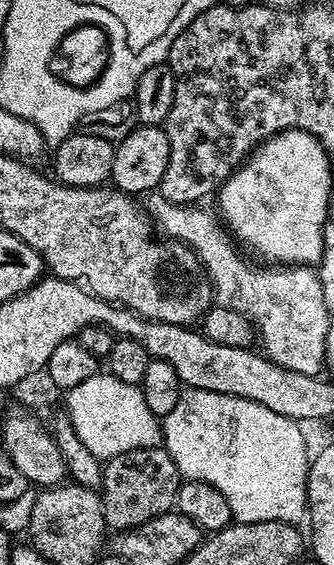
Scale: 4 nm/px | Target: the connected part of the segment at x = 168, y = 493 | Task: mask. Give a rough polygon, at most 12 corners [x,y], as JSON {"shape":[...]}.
{"shape":[[163,446],[107,460],[104,525],[171,512],[182,476]]}

